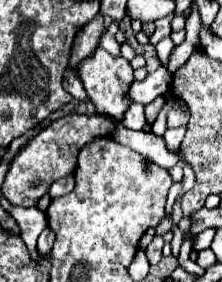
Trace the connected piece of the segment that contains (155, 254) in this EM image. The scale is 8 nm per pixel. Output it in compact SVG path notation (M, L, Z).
M155 235L153 237L153 241L149 243L149 247L145 249L145 253L147 253L147 259L149 259L149 263L151 265L157 265L159 261L161 261L161 257L163 257L163 253L161 253L161 249L163 249L163 237L159 237L159 235Z

